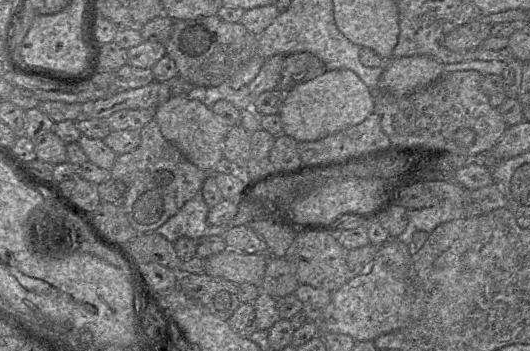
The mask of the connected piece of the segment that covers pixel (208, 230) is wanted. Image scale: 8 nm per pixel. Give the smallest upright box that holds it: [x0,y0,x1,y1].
[153,191,226,243]

